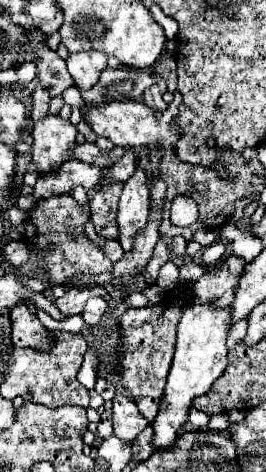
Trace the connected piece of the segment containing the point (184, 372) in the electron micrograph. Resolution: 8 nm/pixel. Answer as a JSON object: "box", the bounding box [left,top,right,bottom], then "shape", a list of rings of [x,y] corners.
{"box":[151,304,231,450],"shape":[[[193,304],[185,310],[179,326],[177,326],[177,348],[173,356],[173,364],[167,376],[167,386],[161,398],[159,414],[155,416],[153,440],[151,446],[155,450],[171,448],[183,424],[189,420],[189,408],[197,396],[203,396],[211,390],[211,384],[225,372],[227,366],[227,322],[231,318],[231,308],[215,308],[209,304]]]}

